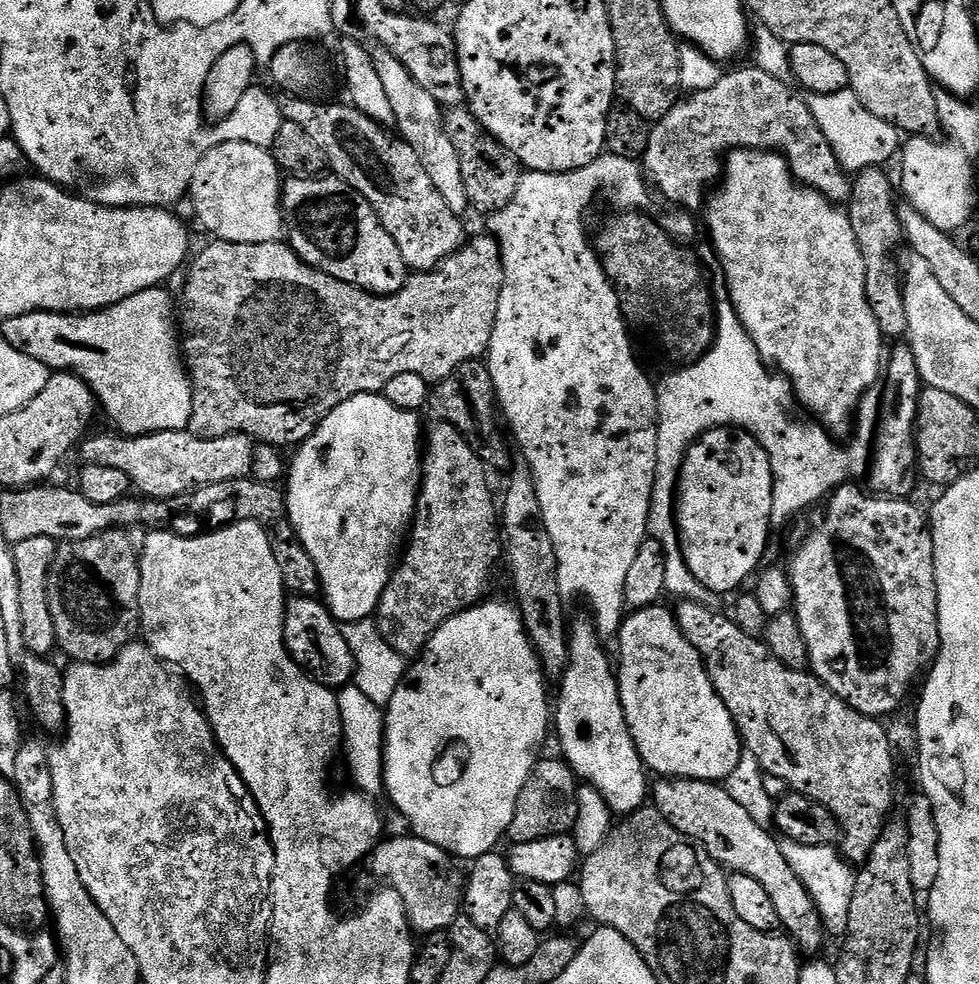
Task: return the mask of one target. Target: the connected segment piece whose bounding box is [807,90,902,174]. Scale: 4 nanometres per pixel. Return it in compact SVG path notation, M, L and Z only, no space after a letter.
M855 92L809 95L807 102L810 114L814 114L814 122L818 122L818 130L826 134L826 142L830 142L845 172L862 174L867 168L887 165L887 160L899 150L902 136L896 125L878 118L878 114L870 114Z

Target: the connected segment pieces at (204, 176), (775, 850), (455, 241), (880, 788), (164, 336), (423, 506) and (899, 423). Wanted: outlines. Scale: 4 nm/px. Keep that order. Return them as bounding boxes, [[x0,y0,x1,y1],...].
[[189,138,285,245],[650,778,826,958],[282,98,466,273],[674,600,896,866],[2,286,192,436],[374,422,502,658],[866,342,922,498]]

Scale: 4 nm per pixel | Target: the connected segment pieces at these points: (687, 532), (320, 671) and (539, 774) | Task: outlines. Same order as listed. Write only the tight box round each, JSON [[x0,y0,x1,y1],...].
[[676,426,774,594],[284,595,356,690],[506,760,578,844]]

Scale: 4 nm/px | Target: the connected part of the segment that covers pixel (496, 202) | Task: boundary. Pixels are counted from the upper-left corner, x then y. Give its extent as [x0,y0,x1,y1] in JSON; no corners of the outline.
[444,106,522,214]

